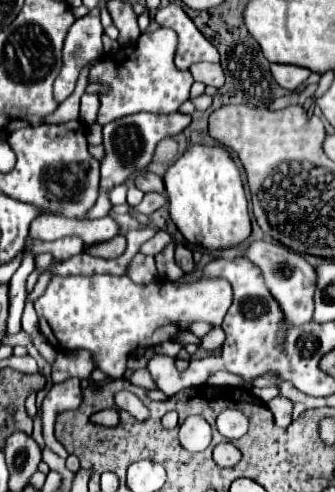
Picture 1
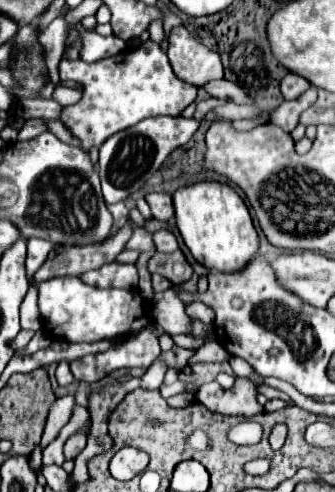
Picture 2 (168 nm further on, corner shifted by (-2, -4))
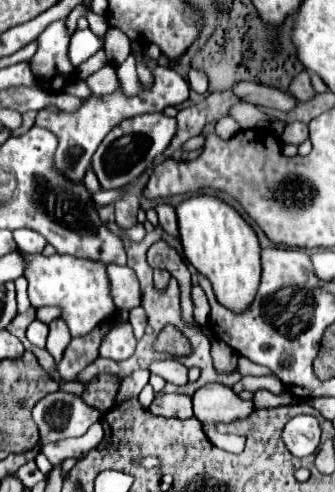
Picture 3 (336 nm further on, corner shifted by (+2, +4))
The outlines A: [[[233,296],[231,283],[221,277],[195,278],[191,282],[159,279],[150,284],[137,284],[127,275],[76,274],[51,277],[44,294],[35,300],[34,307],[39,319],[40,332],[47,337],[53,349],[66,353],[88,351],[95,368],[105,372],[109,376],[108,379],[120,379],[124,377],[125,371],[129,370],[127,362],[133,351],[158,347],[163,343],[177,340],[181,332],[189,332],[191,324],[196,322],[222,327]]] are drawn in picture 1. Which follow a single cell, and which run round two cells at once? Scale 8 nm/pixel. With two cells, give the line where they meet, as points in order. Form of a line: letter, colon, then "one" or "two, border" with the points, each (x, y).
A: one

